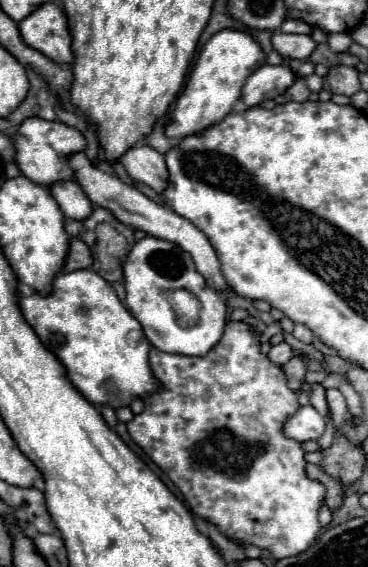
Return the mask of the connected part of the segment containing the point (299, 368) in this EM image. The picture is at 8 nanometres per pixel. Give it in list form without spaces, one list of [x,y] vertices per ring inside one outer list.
[[[294,356],[292,360],[288,360],[284,366],[284,376],[288,380],[288,386],[296,392],[302,392],[304,386],[304,374],[306,374],[306,358],[304,356]]]

